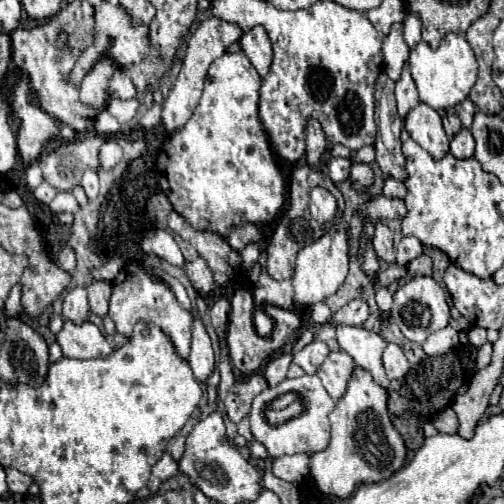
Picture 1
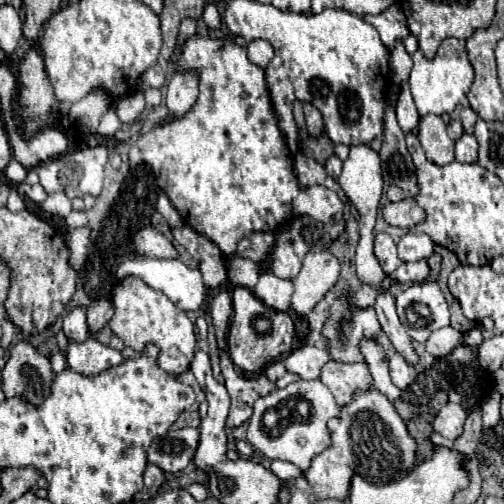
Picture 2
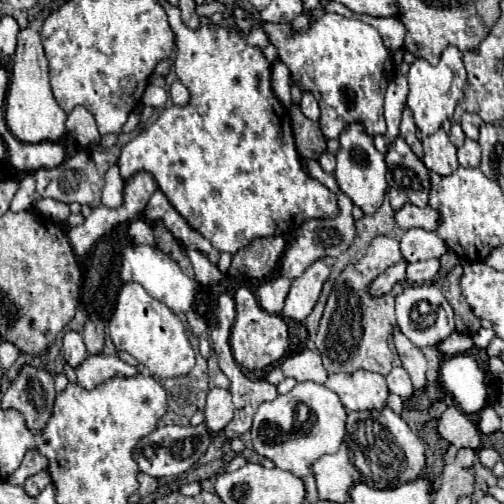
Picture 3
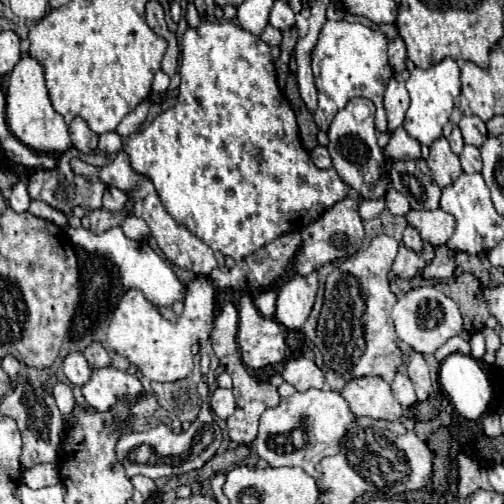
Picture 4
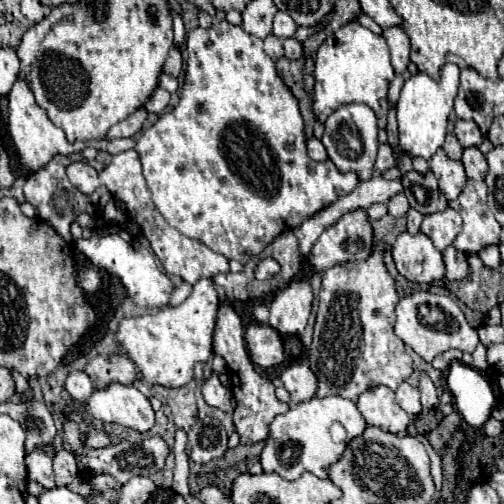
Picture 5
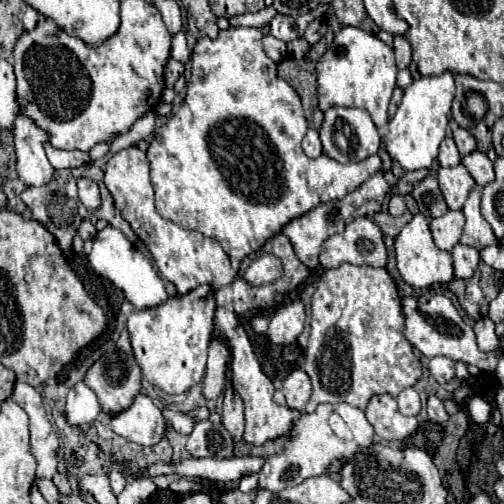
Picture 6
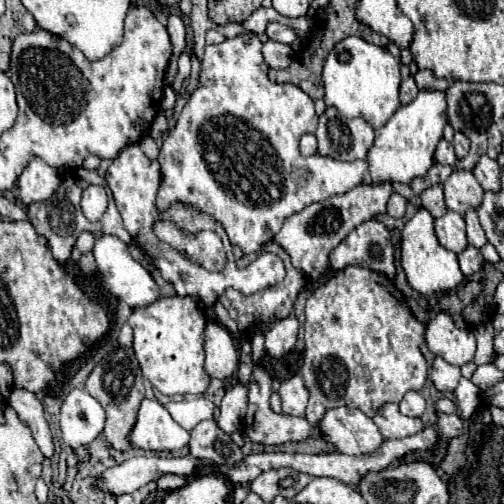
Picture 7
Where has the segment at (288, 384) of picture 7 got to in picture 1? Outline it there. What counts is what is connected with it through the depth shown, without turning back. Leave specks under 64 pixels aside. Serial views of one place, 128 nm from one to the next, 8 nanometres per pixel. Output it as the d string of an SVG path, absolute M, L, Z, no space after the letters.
M314 340L308 346L304 346L296 356L294 356L294 364L298 364L306 374L314 374L316 368L326 360L328 356L328 346L322 340Z

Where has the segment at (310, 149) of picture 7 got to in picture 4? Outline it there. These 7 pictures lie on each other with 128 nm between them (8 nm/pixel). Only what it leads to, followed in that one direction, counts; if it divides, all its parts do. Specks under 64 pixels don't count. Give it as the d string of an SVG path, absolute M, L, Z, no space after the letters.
M316 146L316 148L310 152L310 158L312 158L312 162L314 162L318 168L322 168L322 170L326 170L326 168L332 166L332 158L330 158L330 154L328 154L328 150L326 150L324 146Z

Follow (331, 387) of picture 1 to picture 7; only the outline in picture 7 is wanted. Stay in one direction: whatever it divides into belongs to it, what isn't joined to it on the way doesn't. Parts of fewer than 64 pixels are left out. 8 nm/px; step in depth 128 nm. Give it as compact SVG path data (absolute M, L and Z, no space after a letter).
M396 404L380 406L380 410L374 414L372 420L386 440L388 438L406 438L424 428L420 418L410 418L410 416L400 414Z

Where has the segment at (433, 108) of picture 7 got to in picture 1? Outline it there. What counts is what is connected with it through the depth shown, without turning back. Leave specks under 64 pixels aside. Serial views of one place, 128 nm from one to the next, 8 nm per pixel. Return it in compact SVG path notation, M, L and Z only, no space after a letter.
M454 32L446 34L438 48L430 48L426 42L420 42L410 54L410 68L420 92L420 100L434 110L446 110L466 100L478 78L478 62L468 40L464 38L464 34Z

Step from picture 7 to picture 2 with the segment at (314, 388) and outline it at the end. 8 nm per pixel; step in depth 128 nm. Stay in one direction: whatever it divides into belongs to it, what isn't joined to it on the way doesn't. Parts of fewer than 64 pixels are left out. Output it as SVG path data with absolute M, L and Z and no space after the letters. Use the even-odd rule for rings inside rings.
M386 232L376 234L374 252L376 252L376 256L378 256L384 272L392 272L392 270L396 270L396 268L402 264L402 260L400 260L398 254L396 254L396 244L394 244L394 240L390 238L390 234L386 234ZM342 296L334 302L332 310L330 310L330 318L324 326L324 336L330 340L330 356L334 360L340 360L340 362L362 362L362 354L360 354L360 346L358 346L358 340L360 338L376 338L380 334L380 324L378 324L378 318L374 314L372 308L368 310L360 310L360 308L354 308L354 304Z

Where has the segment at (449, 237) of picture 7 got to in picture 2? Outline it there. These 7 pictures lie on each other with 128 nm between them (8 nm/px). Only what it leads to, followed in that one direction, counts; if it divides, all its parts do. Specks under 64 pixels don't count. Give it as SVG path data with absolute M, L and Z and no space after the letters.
M404 198L400 202L390 202L384 206L384 220L398 228L412 228L424 220L424 210L416 204L414 198Z

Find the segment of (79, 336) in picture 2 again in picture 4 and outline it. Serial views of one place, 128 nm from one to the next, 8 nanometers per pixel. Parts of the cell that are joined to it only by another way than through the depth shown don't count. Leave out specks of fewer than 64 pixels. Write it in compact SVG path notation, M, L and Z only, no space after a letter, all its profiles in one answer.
M70 352L66 358L64 358L64 366L62 366L66 378L76 384L76 386L82 386L84 380L88 380L88 372L90 372L90 364L86 362L84 354L82 352Z

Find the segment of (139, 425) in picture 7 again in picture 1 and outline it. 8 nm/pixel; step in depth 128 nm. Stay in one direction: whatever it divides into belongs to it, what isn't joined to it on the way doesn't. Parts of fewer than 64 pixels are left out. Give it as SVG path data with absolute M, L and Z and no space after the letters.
M64 320L64 326L56 340L68 358L86 360L86 358L108 356L108 352L112 352L112 346L106 342L98 326L92 324L90 320L84 320L82 324Z

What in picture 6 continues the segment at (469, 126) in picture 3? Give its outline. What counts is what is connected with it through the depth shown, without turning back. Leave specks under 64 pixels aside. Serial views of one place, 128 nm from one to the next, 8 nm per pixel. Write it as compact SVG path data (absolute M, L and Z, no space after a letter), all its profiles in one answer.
M452 122L452 134L454 134L456 146L458 146L458 150L460 150L462 156L466 156L468 152L476 150L476 138L466 128L462 128L462 126L458 126L458 124Z

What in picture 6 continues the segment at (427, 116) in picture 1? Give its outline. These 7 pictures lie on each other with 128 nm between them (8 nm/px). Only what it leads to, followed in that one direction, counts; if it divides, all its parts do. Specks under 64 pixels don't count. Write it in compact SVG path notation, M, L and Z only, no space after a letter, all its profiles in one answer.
M458 164L454 168L438 168L438 184L440 184L440 190L446 198L446 204L450 210L462 210L466 198L468 198L468 192L474 188L474 180L472 176L468 174L468 170Z

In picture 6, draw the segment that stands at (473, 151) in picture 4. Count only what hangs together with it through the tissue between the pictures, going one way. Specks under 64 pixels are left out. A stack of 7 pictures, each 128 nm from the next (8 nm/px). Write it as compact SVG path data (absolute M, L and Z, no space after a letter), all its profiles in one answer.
M480 150L470 152L468 156L462 158L462 164L468 168L470 176L476 180L476 184L486 186L488 182L494 180L494 170L492 170L492 162L488 160L488 156Z

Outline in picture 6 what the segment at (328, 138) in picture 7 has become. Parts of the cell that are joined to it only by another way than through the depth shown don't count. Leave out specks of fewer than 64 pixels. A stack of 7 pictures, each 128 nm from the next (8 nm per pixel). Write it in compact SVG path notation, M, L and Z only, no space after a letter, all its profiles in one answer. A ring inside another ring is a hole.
M330 108L324 114L320 140L324 146L324 154L340 164L366 160L368 156L376 154L378 146L380 146L380 134L378 134L368 110L364 110L364 108ZM338 134L342 134L342 136L338 136Z

